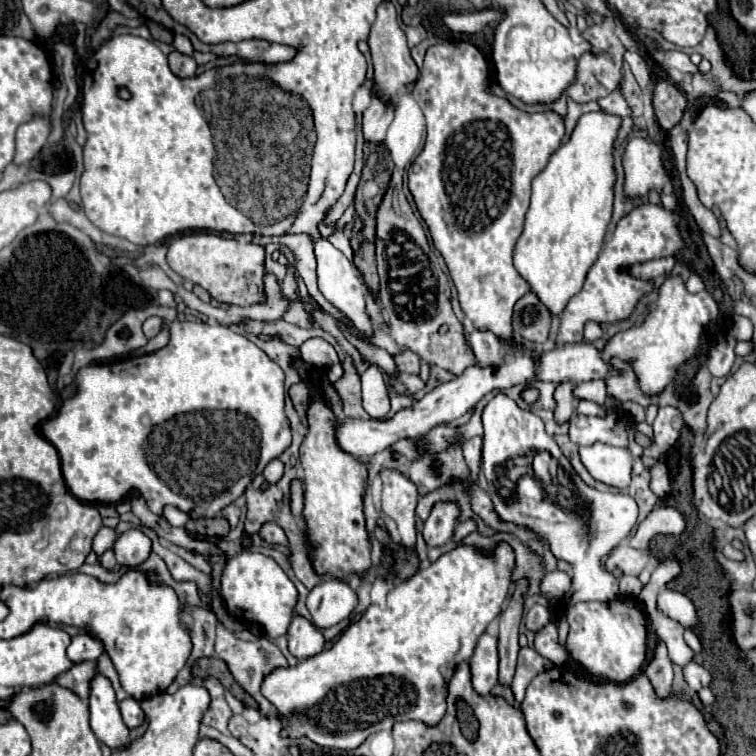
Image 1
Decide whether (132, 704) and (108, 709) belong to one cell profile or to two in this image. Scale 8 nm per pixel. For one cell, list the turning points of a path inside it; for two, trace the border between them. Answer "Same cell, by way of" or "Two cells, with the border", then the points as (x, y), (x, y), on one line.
Two cells, with the border (118, 703), (123, 721), (130, 730)

